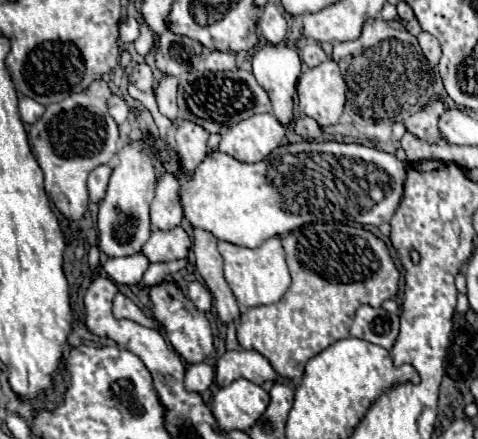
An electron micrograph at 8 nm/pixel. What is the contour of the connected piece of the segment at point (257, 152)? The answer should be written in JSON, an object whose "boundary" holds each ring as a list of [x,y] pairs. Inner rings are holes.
{"boundary":[[[256,115],[232,125],[222,135],[220,151],[238,161],[256,163],[284,141],[284,131],[284,125],[274,115]]]}

